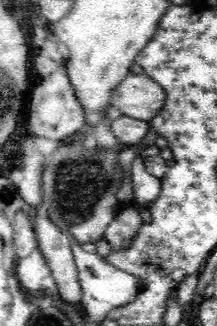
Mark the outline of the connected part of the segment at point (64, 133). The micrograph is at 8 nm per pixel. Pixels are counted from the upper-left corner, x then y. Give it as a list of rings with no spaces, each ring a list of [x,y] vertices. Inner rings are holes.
[[[60,64],[38,86],[32,87],[32,104],[30,104],[30,128],[32,128],[32,134],[45,136],[60,142],[74,134],[74,132],[78,132],[86,122],[86,114],[84,114],[82,103],[76,99],[74,87],[70,83],[64,64]]]

